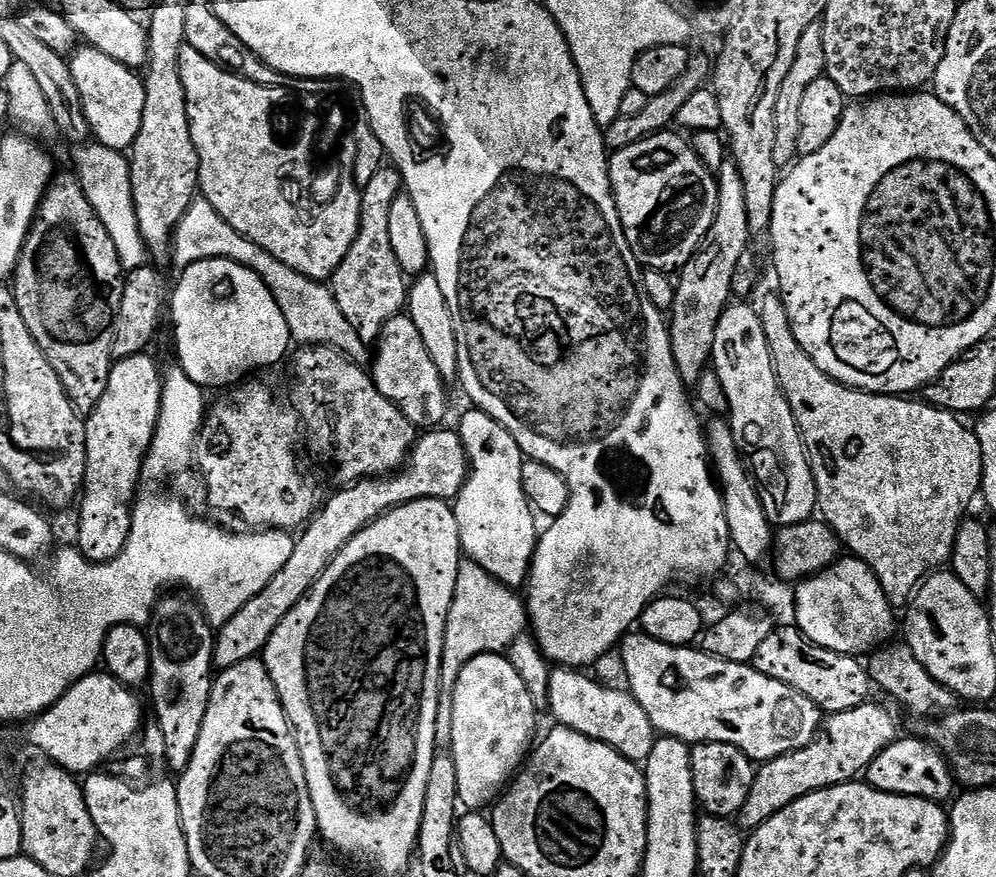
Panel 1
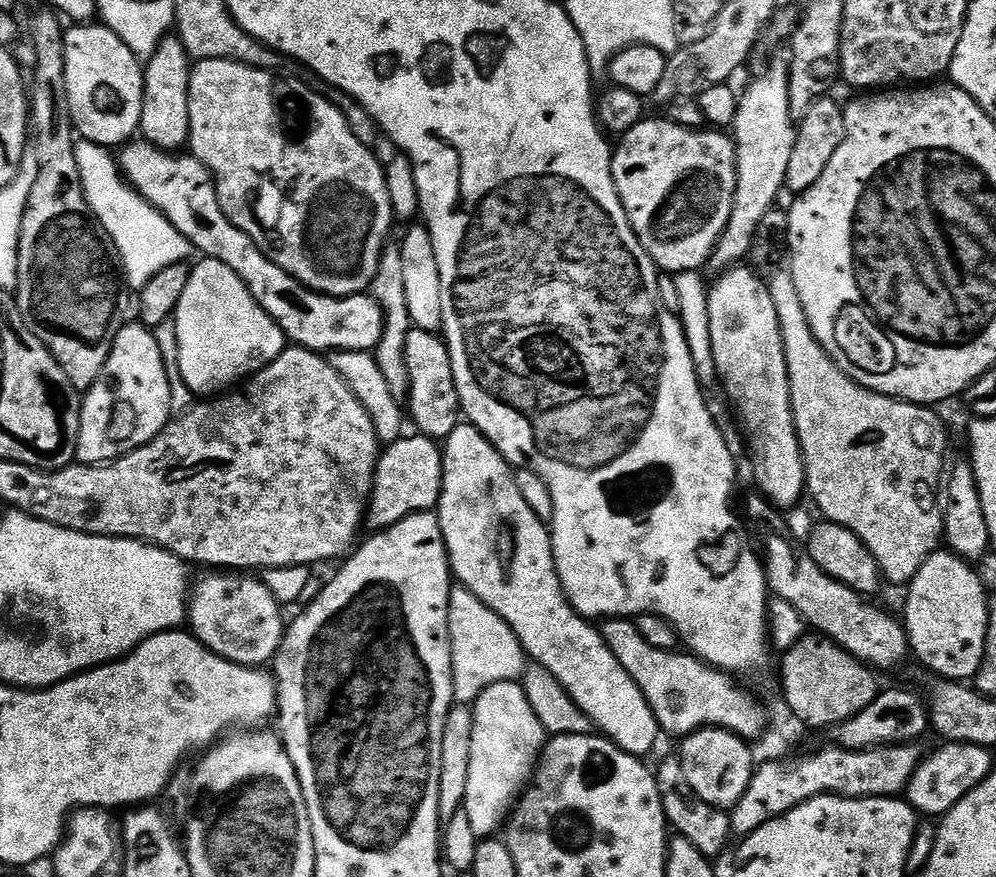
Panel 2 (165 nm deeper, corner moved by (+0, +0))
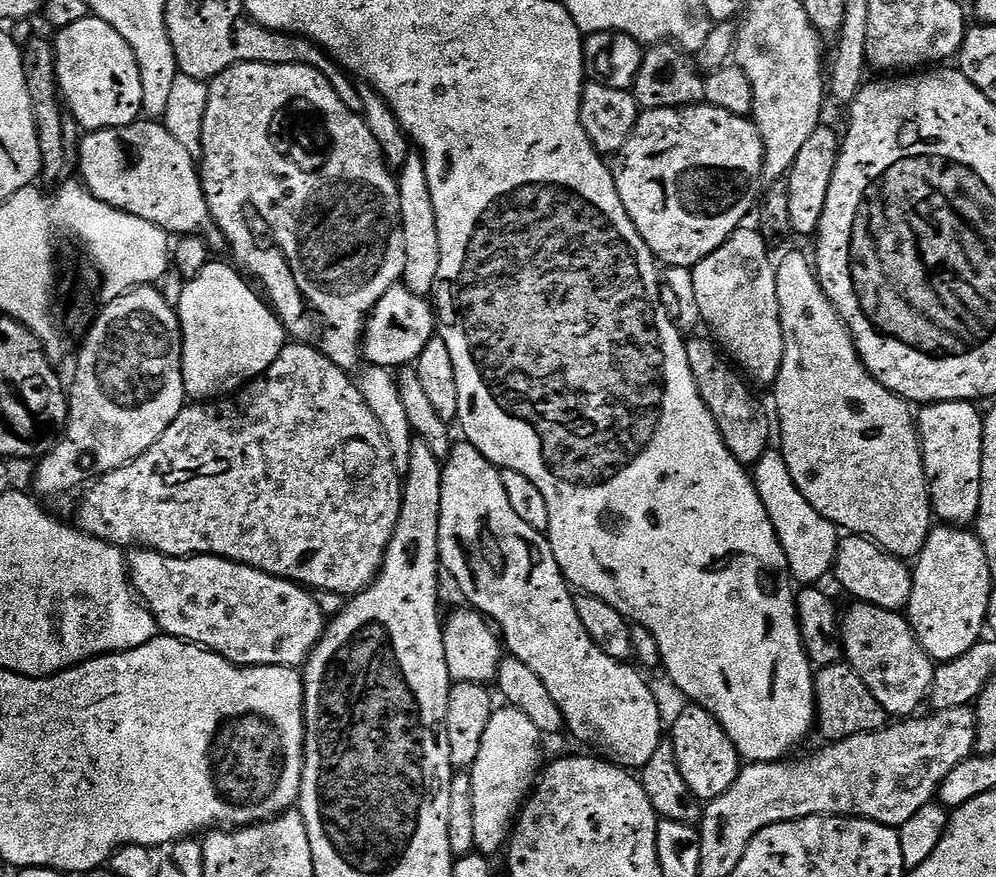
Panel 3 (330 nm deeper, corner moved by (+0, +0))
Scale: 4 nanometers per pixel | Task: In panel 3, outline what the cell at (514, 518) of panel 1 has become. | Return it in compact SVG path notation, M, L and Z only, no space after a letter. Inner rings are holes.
M467 442L457 443L442 467L438 538L443 571L456 579L461 594L469 600L467 603L495 625L507 651L526 662L526 666L542 678L542 686L550 690L550 698L560 707L567 731L572 731L574 739L593 744L597 753L621 768L644 768L654 750L658 750L662 733L660 704L647 682L639 676L641 673L631 663L610 658L610 654L602 651L590 634L586 634L586 626L582 626L582 618L578 618L576 596L554 558L547 535L528 526L514 512L506 496L506 486L502 486L501 469Z

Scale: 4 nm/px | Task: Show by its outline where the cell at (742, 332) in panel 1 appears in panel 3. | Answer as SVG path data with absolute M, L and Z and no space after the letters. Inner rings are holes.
M748 227L737 228L721 248L711 252L692 269L694 294L700 307L699 319L708 323L709 330L713 332L711 335L718 341L719 347L749 377L752 375L756 380L765 380L768 386L772 386L780 373L784 357L784 331L778 310L776 264L768 257L769 241L755 227Z

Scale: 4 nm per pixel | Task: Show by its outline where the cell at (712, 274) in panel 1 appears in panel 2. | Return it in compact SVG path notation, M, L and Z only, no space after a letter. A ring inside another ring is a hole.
M776 56L768 64L768 69L749 86L739 97L740 105L736 111L734 125L734 143L736 146L736 193L734 206L730 210L730 222L726 222L726 230L720 235L716 249L706 265L707 271L723 274L730 268L737 267L747 261L748 251L754 242L754 233L762 223L764 215L771 208L777 207L780 191L785 191L790 170L790 154L796 141L797 121L790 114L790 90L788 89L788 60Z

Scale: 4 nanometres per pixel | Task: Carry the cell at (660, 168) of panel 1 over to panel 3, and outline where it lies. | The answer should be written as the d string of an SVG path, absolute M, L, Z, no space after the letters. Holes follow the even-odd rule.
M707 102L696 104L692 108L683 110L678 108L650 108L640 113L640 120L636 129L632 131L632 137L626 142L626 146L618 153L620 165L615 165L614 175L616 177L616 189L622 198L622 206L626 206L626 214L634 222L642 242L656 257L661 265L669 268L695 268L702 263L711 252L722 247L737 228L745 223L748 215L753 215L758 201L762 196L762 181L764 180L764 143L760 137L760 131L749 117L735 116L726 110L716 108Z

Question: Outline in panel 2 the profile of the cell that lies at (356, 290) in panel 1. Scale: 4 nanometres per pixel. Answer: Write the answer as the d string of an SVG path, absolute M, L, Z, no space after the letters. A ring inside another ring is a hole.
M399 247L385 248L378 266L378 274L374 274L370 295L384 315L382 338L374 349L378 370L382 370L390 386L390 395L394 397L394 402L404 406L408 403L410 390L410 372L406 370L406 338L412 333L414 325L410 318L410 310L406 310L406 285L404 275L402 275L402 254Z

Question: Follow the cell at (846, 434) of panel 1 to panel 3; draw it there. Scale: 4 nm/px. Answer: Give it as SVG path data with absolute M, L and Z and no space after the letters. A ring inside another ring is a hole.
M788 252L776 264L776 289L778 290L778 310L780 311L780 325L784 331L784 357L780 373L776 376L774 391L776 391L776 412L780 415L778 420L778 440L780 436L779 451L786 458L786 466L790 466L790 478L802 490L806 502L818 510L837 529L848 534L866 536L869 540L885 548L891 556L901 558L915 558L924 548L928 533L934 527L934 513L932 500L928 497L928 480L924 477L924 459L920 453L920 433L916 430L916 421L911 407L901 397L896 396L886 386L882 386L868 372L860 356L856 352L856 341L852 339L852 333L848 331L848 325L844 319L836 313L836 307L830 302L830 298L822 290L820 277L811 259L808 260L800 252Z

